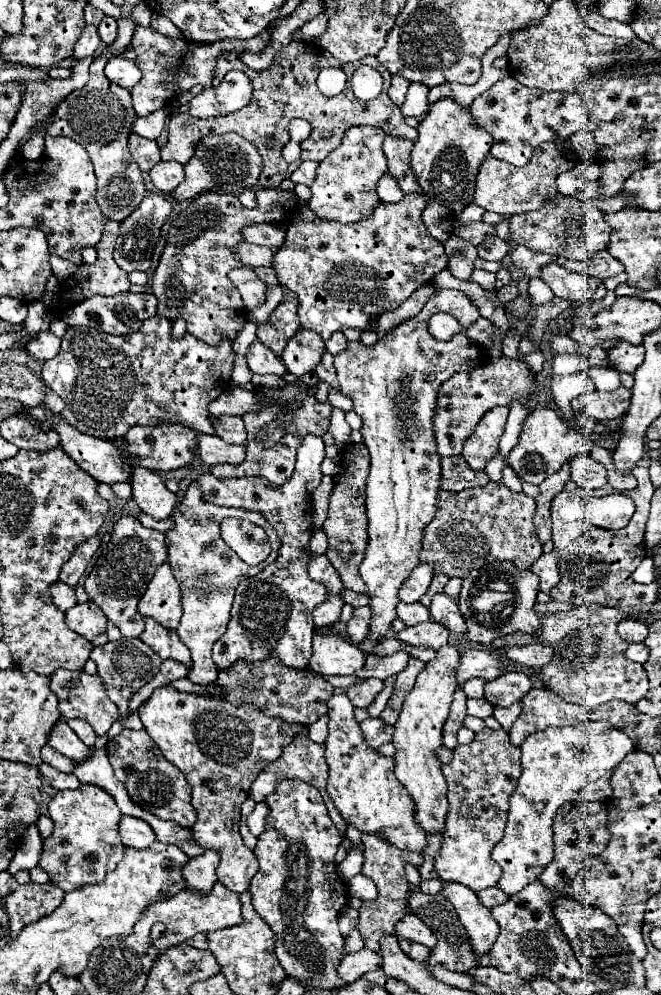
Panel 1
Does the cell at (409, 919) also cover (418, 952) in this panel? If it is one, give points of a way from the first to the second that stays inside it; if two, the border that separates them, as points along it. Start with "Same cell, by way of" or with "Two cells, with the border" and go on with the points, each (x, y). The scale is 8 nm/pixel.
Two cells, with the border (398, 938), (408, 939), (409, 941), (414, 941), (415, 943), (426, 945), (427, 947), (429, 947), (429, 949), (432, 950)

